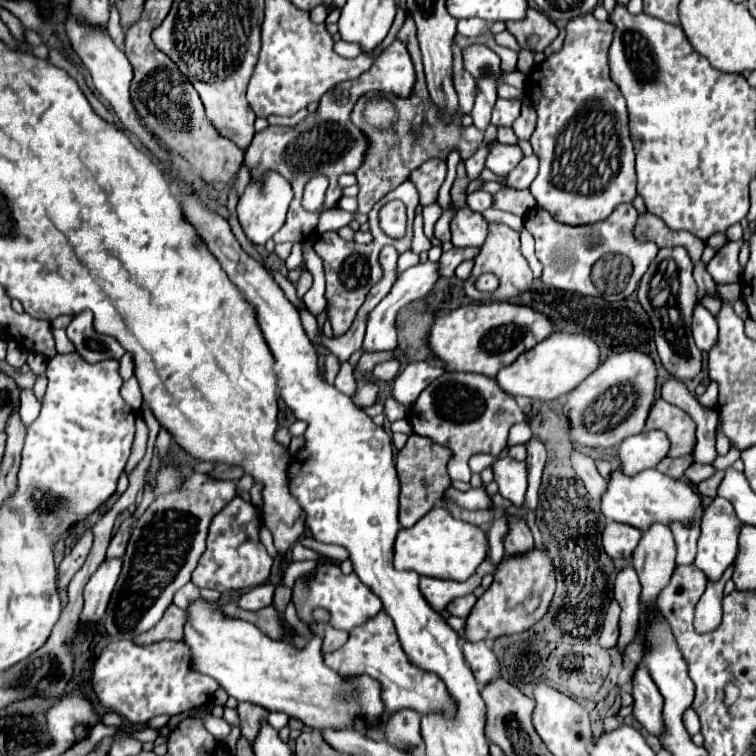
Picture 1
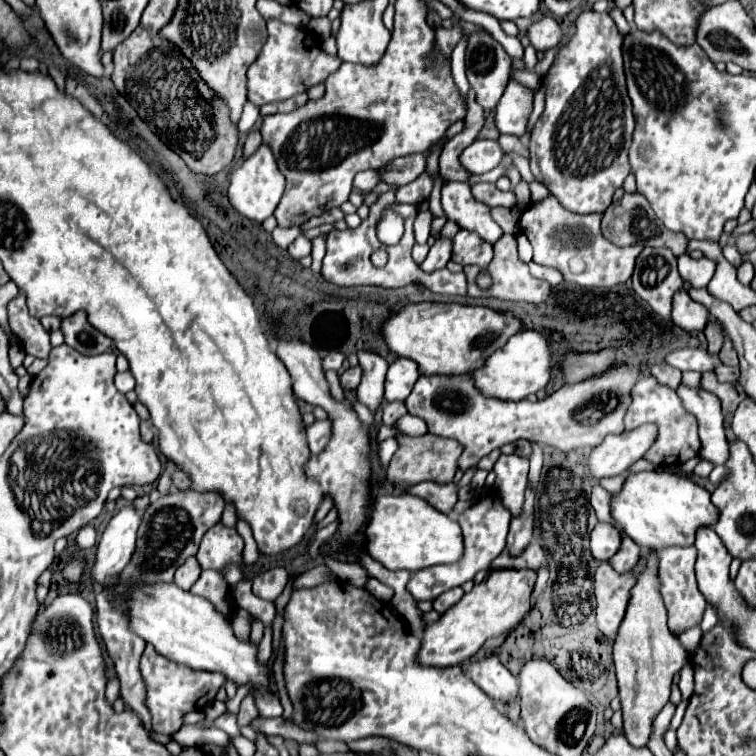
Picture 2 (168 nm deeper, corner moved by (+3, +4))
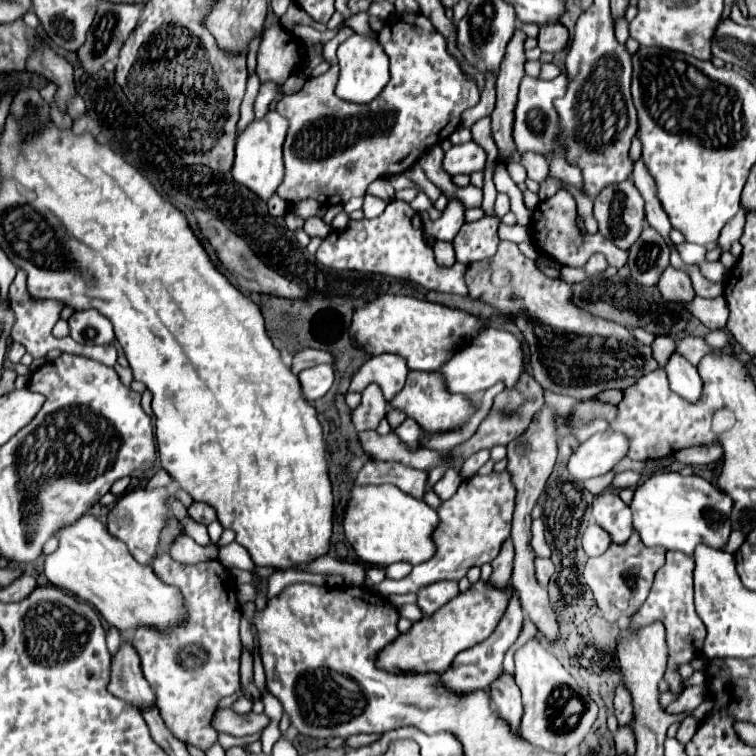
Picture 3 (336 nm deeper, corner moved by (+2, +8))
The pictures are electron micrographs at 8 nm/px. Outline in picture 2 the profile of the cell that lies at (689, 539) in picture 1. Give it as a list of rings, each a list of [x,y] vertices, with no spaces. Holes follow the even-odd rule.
[[[671,546],[671,548],[663,548],[659,552],[659,578],[661,578],[661,596],[665,602],[665,608],[669,612],[669,630],[679,636],[683,630],[701,624],[707,600],[705,596],[699,592],[697,580],[695,580],[695,558],[697,558],[697,550],[695,546],[687,546],[687,548],[679,548],[679,546]]]

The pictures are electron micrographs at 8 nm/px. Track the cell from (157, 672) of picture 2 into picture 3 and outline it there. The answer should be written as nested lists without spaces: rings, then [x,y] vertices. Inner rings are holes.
[[[162,554],[152,564],[154,574],[164,580],[166,584],[176,586],[182,592],[184,608],[186,608],[186,620],[172,628],[172,630],[156,630],[150,626],[138,626],[132,636],[132,644],[136,646],[142,670],[146,666],[146,680],[156,690],[158,696],[158,710],[162,720],[166,722],[166,728],[184,744],[196,746],[200,750],[208,750],[218,742],[218,734],[214,734],[210,726],[210,716],[218,708],[218,702],[226,696],[232,696],[236,690],[240,690],[240,656],[242,656],[242,644],[238,636],[238,624],[240,624],[240,606],[236,600],[236,584],[228,568],[224,568],[218,560],[208,560],[200,564],[180,564],[170,558],[170,554]],[[174,646],[182,646],[174,652]],[[230,646],[240,646],[240,654],[232,650]]]

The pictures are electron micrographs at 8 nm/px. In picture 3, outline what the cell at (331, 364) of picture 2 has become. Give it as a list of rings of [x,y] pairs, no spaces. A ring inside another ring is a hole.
[[[300,350],[292,356],[290,360],[290,370],[298,375],[300,370],[304,368],[310,368],[314,364],[322,364],[322,362],[328,362],[332,364],[332,354],[330,352],[324,352],[324,350]]]

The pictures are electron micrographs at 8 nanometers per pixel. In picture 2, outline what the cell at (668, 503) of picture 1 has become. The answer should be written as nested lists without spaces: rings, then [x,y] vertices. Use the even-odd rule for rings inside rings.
[[[629,472],[621,492],[611,500],[611,516],[623,532],[643,550],[663,550],[663,546],[691,546],[701,526],[715,526],[717,510],[705,488],[685,476],[669,472]]]

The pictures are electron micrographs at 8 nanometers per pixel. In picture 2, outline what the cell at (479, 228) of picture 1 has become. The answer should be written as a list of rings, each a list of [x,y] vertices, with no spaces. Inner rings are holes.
[[[447,182],[441,188],[441,202],[447,220],[459,224],[461,230],[477,232],[483,240],[495,242],[503,232],[493,220],[491,210],[475,202],[467,182]]]

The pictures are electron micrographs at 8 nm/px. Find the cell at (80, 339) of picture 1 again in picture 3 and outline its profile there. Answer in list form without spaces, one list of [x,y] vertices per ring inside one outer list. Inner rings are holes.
[[[96,310],[74,312],[68,324],[70,336],[80,344],[110,344],[114,340],[112,324]]]

